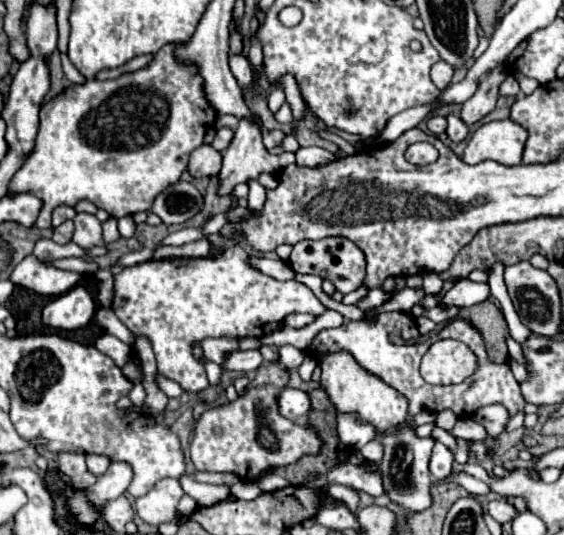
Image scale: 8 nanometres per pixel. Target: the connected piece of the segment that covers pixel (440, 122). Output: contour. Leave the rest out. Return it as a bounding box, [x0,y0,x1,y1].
[428,115,446,135]

